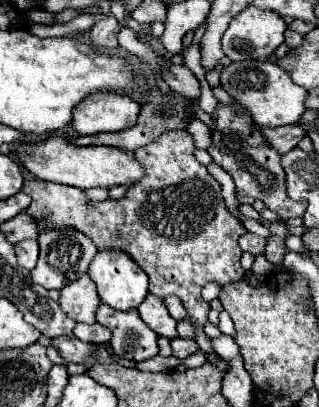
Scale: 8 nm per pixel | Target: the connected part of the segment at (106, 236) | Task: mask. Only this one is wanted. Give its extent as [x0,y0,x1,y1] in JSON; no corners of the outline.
[23,129,245,339]

